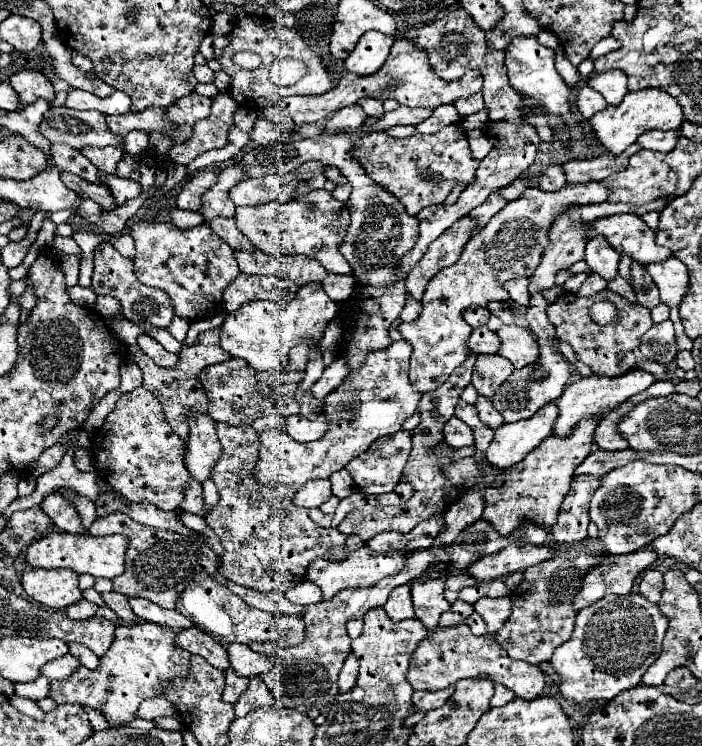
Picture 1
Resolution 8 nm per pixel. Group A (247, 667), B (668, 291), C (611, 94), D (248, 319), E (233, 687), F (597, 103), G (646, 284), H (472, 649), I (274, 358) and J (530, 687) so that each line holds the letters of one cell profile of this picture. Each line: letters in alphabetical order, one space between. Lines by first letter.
A
B
C
D I
E
F
G
H J

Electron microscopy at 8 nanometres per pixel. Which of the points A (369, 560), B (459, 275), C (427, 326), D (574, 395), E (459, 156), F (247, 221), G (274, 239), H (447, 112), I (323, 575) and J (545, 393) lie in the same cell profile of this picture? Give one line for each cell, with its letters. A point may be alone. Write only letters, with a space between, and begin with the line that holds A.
A I
B C
D
E
F G
H
J

